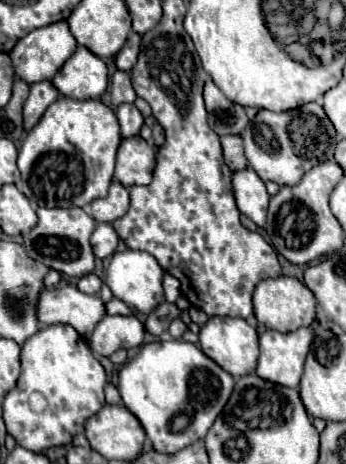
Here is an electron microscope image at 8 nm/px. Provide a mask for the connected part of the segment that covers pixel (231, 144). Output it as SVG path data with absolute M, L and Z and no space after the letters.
M227 134L221 138L223 144L223 156L231 170L243 170L247 168L247 158L243 154L243 138L239 134Z

